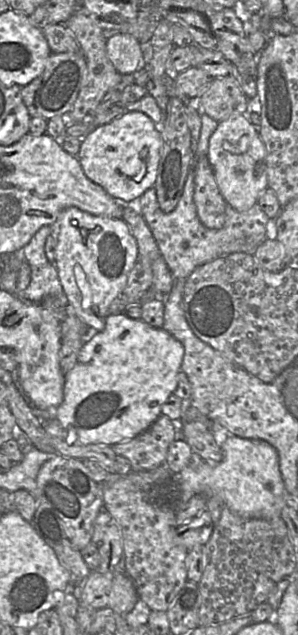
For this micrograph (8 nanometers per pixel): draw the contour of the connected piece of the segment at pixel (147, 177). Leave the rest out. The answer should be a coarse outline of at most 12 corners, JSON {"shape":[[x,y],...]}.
{"shape":[[124,111],[81,140],[87,178],[116,201],[154,187],[162,138]]}

